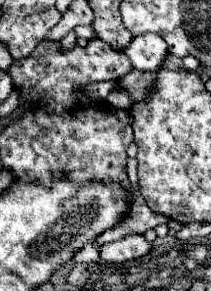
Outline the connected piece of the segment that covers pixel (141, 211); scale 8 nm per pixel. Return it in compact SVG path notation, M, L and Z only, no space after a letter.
M128 160L128 178L132 182L132 190L134 190L134 212L116 228L112 230L106 230L104 234L98 236L98 246L104 246L112 240L118 240L122 236L128 236L128 234L144 234L148 228L156 228L160 224L168 224L168 216L164 214L156 214L152 212L146 202L142 200L140 192L138 192L138 184L136 184L136 160Z

